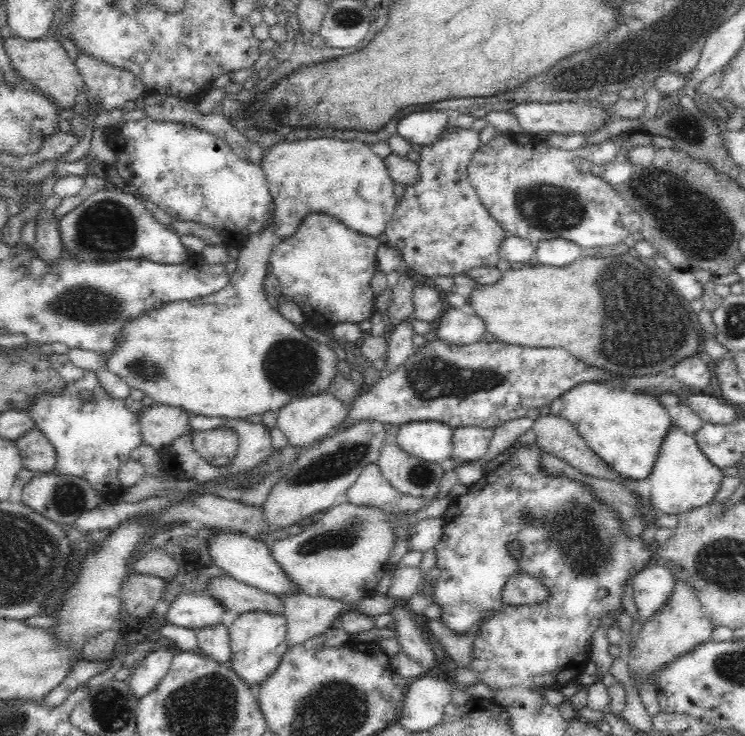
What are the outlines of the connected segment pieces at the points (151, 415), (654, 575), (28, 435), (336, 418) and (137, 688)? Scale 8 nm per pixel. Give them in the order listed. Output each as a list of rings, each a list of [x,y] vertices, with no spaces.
[[[152,404],[137,413],[142,442],[158,449],[168,446],[182,433],[190,433],[190,413],[178,407]]]
[[[653,560],[633,578],[633,597],[639,611],[638,625],[644,624],[665,604],[673,591],[672,572],[663,563]]]
[[[31,428],[13,441],[20,451],[24,468],[34,471],[36,475],[52,472],[56,464],[56,453],[41,430]]]
[[[324,389],[313,395],[293,398],[277,410],[277,427],[288,437],[290,445],[308,448],[312,443],[326,438],[333,428],[343,421],[350,406]]]
[[[155,648],[136,663],[128,678],[130,690],[136,697],[148,694],[159,683],[170,668],[174,653]]]

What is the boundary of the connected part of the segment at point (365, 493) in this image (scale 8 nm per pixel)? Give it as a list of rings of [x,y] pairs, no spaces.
[[[378,462],[369,464],[364,467],[364,470],[360,473],[360,477],[357,482],[351,485],[351,488],[347,493],[348,502],[354,506],[370,507],[370,509],[378,509],[386,515],[412,515],[428,509],[433,502],[440,501],[441,498],[436,497],[410,497],[399,494],[391,486],[387,479],[384,479],[384,475],[381,473]]]

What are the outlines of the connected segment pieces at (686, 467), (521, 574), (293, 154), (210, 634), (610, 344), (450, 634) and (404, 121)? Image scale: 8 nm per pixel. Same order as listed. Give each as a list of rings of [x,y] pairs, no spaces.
[[[671,424],[662,441],[658,456],[648,475],[650,479],[650,505],[659,516],[680,515],[712,502],[720,489],[724,474],[703,454],[695,441],[695,435],[688,434],[678,425]]]
[[[520,569],[508,577],[501,595],[505,604],[518,607],[542,604],[550,598],[550,591],[540,579]]]
[[[308,138],[292,142],[279,141],[270,150],[265,150],[258,164],[264,171],[275,207],[278,239],[291,237],[303,218],[312,213],[324,213],[336,217],[348,228],[370,237],[382,238],[387,222],[391,219],[397,195],[394,182],[389,177],[384,160],[374,154],[371,146],[358,140],[338,138]]]
[[[224,624],[204,626],[198,632],[198,651],[206,657],[218,661],[218,663],[229,663],[231,657],[231,642],[229,628]]]
[[[628,253],[618,254],[616,256],[606,257],[578,257],[574,262],[568,266],[544,266],[544,265],[530,265],[525,268],[517,266],[508,268],[501,272],[501,277],[498,281],[490,285],[480,285],[476,290],[472,290],[467,298],[467,309],[479,316],[485,322],[485,330],[490,332],[497,341],[506,342],[511,345],[529,346],[529,347],[560,347],[577,358],[580,362],[586,363],[586,366],[593,366],[606,372],[614,372],[614,374],[621,374],[622,377],[627,376],[648,376],[651,374],[658,374],[659,372],[670,372],[673,366],[688,355],[701,353],[701,338],[698,333],[698,327],[694,316],[686,307],[682,308],[682,304],[678,302],[678,298],[674,296],[674,290],[670,290],[660,278],[664,278],[663,274],[650,270],[647,265],[644,265],[636,257],[632,257]]]
[[[429,620],[428,626],[434,636],[434,644],[446,658],[452,658],[458,666],[472,670],[474,664],[474,630],[458,635],[440,620]]]
[[[424,108],[401,118],[397,122],[397,133],[410,145],[428,145],[438,140],[447,124],[444,111]]]

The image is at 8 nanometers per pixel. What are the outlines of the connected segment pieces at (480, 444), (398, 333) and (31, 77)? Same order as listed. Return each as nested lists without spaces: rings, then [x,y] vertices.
[[[461,426],[451,434],[451,459],[457,464],[480,461],[486,454],[495,429],[473,426]]]
[[[408,320],[396,325],[393,332],[390,332],[384,358],[388,370],[394,371],[404,366],[415,353],[416,348],[412,344],[414,335]]]
[[[10,37],[4,39],[4,52],[10,58],[10,67],[33,88],[45,94],[51,101],[56,102],[63,113],[70,112],[74,100],[86,85],[77,67],[64,51],[63,46],[56,40],[40,38],[38,40],[24,40]]]

